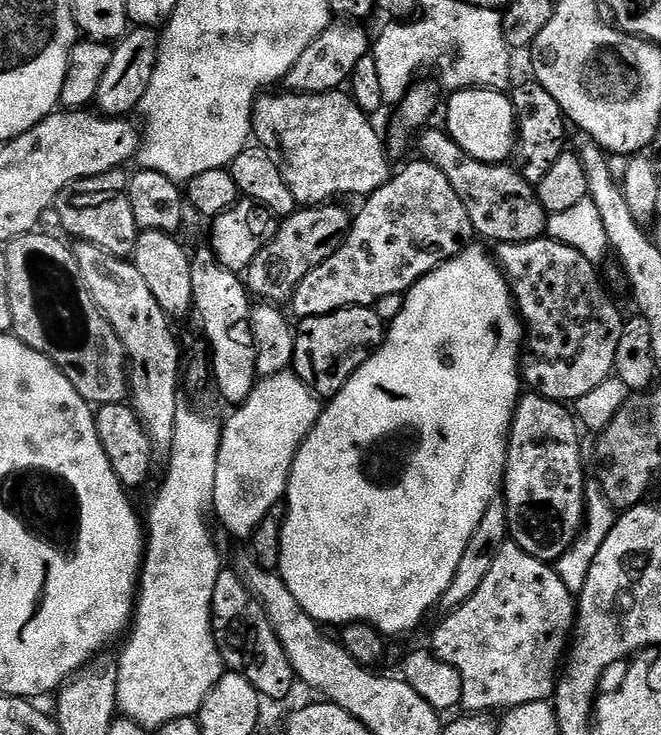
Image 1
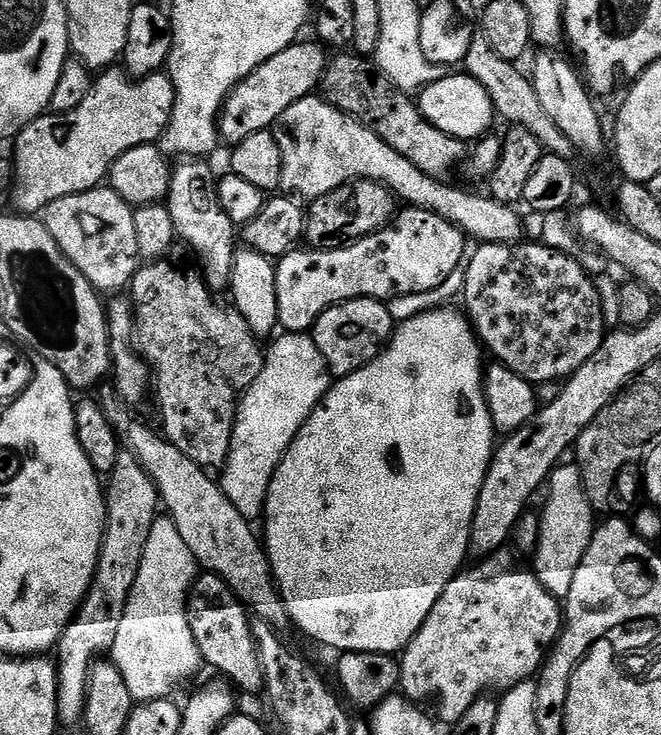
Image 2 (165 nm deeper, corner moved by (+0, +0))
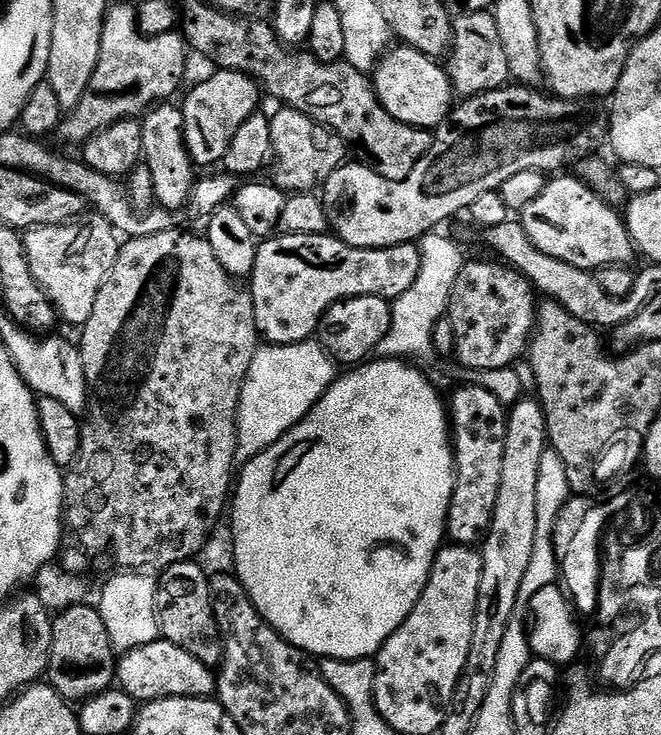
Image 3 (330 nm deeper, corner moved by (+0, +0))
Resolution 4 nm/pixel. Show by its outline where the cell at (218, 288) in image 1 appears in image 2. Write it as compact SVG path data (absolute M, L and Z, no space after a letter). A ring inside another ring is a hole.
M192 158L177 163L172 170L166 207L170 210L170 218L174 218L177 237L181 241L185 240L196 251L205 284L213 293L220 294L231 282L231 267L234 266L238 249L238 228L230 222L230 218L226 218L226 210L222 210L218 202L217 179L217 173L212 173L211 166L203 159Z

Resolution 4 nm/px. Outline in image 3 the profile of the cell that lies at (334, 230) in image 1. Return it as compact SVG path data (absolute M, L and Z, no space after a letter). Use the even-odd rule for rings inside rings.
M505 86L503 88L496 89L496 91L494 92L484 92L480 96L473 96L471 98L465 99L463 103L461 103L464 104L461 106L461 108L460 105L453 107L452 111L448 114L447 121L441 124L439 128L435 129L432 138L432 148L429 150L429 152L427 152L427 154L423 156L422 159L418 161L418 163L416 163L416 165L414 166L414 170L408 175L408 177L406 177L405 180L391 180L390 178L382 178L382 174L378 174L374 171L374 169L372 169L372 167L370 167L370 165L363 162L355 162L356 164L345 162L341 164L338 170L334 170L333 172L331 172L328 176L324 177L322 181L322 189L324 188L324 192L322 191L322 199L324 202L324 209L326 210L326 214L328 215L329 229L331 229L331 231L335 233L335 235L339 236L342 242L346 242L347 244L349 244L350 246L354 246L355 248L389 248L390 246L398 246L399 244L416 244L417 242L423 240L425 236L435 233L437 229L439 229L436 227L438 227L439 224L446 223L447 220L451 218L451 216L456 216L459 214L459 212L467 213L469 209L471 209L472 203L478 198L482 198L482 194L499 190L501 186L506 182L506 178L514 178L514 174L522 174L522 170L534 170L535 172L552 174L555 173L557 170L560 170L555 170L555 168L560 168L563 166L563 164L572 164L572 166L579 165L580 161L588 159L589 156L593 155L593 153L597 151L596 147L598 147L600 143L605 143L605 141L608 140L608 126L610 123L610 116L609 113L605 111L605 109L603 112L603 110L600 109L598 105L596 105L599 103L597 103L595 99L585 98L583 100L565 100L555 94L547 94L548 96L543 96L542 93L536 91L540 90L537 90L535 87L532 86Z

